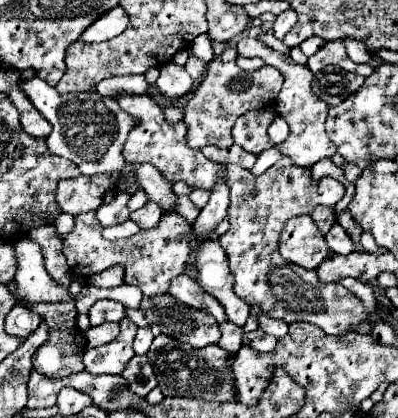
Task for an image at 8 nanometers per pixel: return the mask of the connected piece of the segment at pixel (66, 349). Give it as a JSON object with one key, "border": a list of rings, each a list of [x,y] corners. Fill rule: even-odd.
{"border":[[[32,303],[30,309],[34,309],[50,327],[50,337],[46,341],[46,345],[42,345],[36,353],[34,353],[34,369],[50,379],[58,379],[58,377],[68,377],[74,375],[78,371],[84,369],[82,365],[82,355],[86,349],[86,341],[82,331],[78,331],[76,327],[76,307],[74,303]]]}

